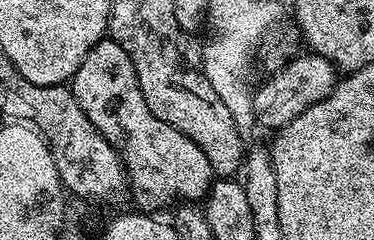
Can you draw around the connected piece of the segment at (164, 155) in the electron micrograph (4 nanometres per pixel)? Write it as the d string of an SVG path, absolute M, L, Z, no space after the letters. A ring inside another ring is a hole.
M103 39L84 55L84 63L76 71L72 79L74 98L84 115L108 139L108 143L122 156L122 164L126 166L129 188L138 192L138 201L143 210L158 211L161 205L173 206L175 203L198 203L209 193L215 180L212 167L208 163L208 155L200 151L200 147L192 139L188 139L176 127L156 119L144 103L144 95L140 91L140 83L136 79L136 67L132 67L132 59L128 59L128 51L120 47L120 43Z

